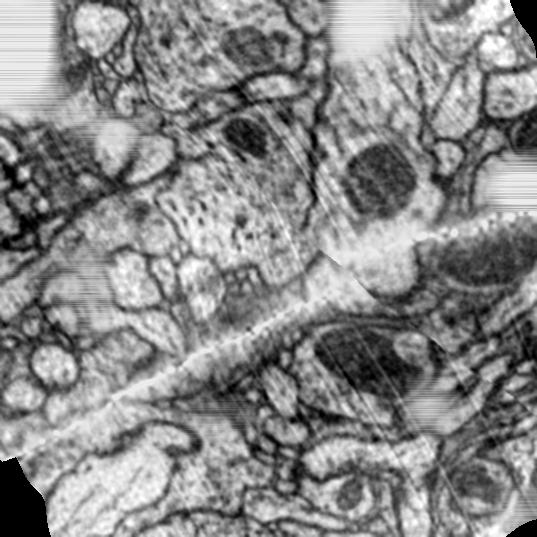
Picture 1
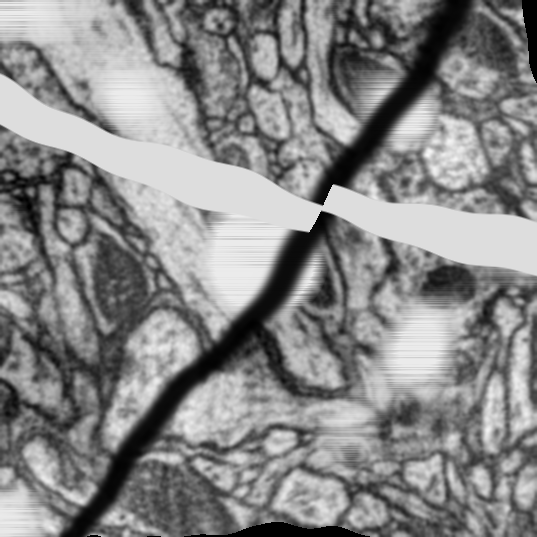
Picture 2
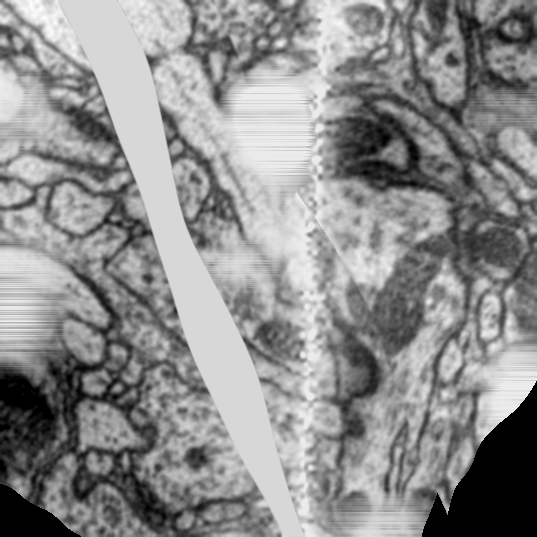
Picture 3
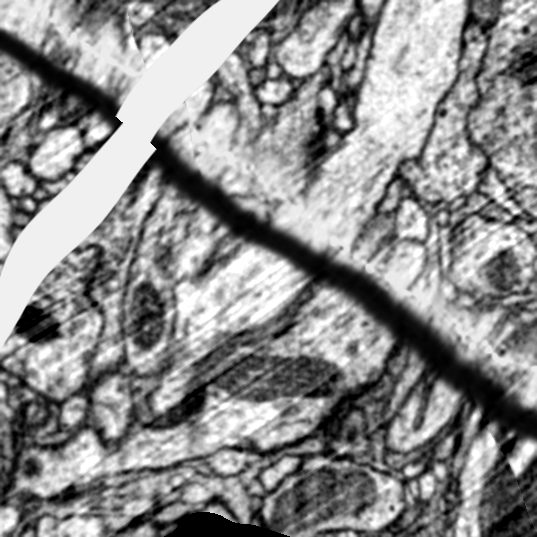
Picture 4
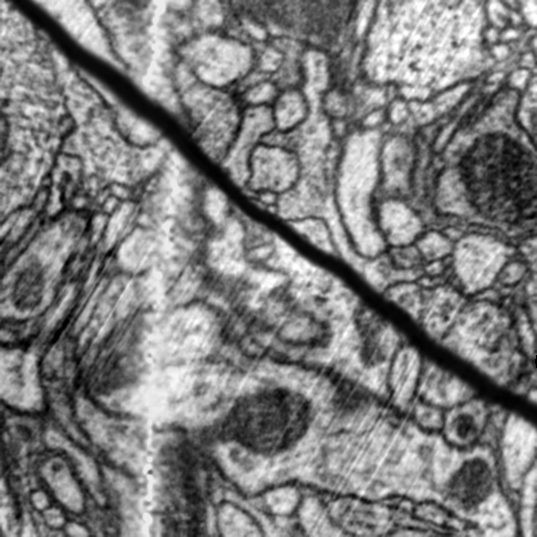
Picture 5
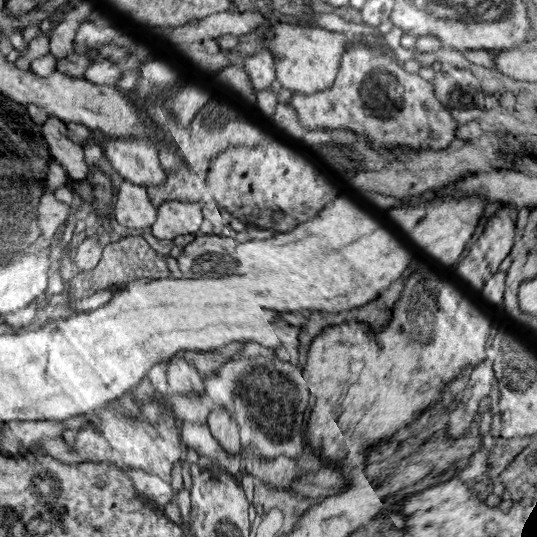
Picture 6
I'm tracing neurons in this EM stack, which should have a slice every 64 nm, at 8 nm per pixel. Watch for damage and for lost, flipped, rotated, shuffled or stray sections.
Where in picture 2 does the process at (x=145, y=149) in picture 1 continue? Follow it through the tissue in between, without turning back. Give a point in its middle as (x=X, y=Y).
(x=332, y=115)

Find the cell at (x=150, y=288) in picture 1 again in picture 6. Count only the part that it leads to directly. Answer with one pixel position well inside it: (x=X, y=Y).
(x=178, y=218)

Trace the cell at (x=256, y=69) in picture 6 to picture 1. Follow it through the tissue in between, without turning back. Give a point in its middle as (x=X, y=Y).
(x=124, y=101)

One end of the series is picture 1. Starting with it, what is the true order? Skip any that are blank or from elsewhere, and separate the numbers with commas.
1, 5, 3, 4, 2, 6

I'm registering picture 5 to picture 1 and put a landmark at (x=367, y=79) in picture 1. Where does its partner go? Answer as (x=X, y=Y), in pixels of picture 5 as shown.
(x=381, y=449)

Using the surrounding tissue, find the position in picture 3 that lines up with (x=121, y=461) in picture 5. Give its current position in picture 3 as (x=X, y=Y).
(x=475, y=184)

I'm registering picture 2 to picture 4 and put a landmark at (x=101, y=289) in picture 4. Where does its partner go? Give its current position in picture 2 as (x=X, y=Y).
(x=363, y=245)

